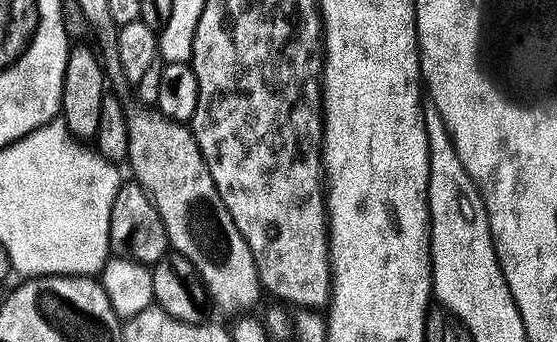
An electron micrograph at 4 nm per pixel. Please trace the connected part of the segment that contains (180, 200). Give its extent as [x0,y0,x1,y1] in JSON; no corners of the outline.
[128,106,263,314]

